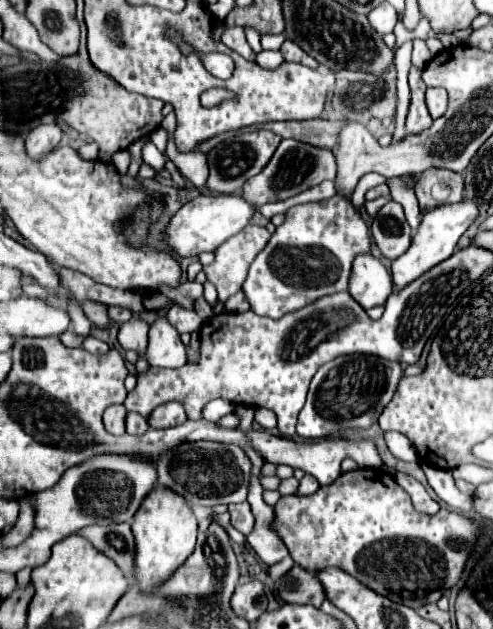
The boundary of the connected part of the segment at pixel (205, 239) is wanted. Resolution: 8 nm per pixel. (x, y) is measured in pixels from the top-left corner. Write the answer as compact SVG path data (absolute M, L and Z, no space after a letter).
M198 195L182 205L168 221L166 229L162 231L162 241L180 257L196 257L204 251L216 251L216 247L250 223L254 211L256 207L250 205L242 195Z

